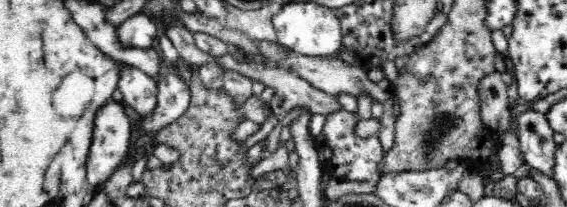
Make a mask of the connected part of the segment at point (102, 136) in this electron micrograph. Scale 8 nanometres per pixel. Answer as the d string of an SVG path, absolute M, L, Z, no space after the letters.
M109 102L97 113L94 123L94 132L90 152L86 165L86 178L91 187L104 184L118 170L121 161L127 157L127 149L131 145L131 121L124 111L123 104Z

